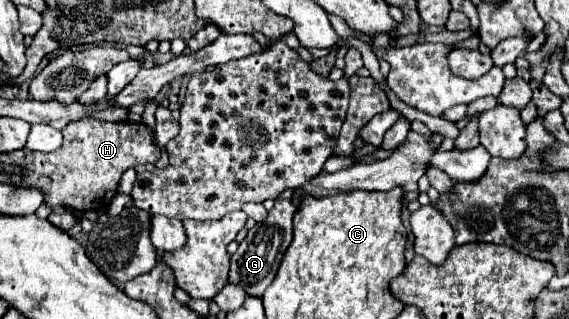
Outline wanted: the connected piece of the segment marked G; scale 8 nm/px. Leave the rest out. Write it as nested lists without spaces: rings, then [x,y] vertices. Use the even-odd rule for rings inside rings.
[[[276,200],[274,208],[268,212],[262,224],[256,224],[248,230],[248,236],[240,242],[240,248],[232,254],[230,262],[230,280],[242,284],[248,296],[262,296],[264,290],[276,276],[276,270],[282,262],[286,248],[292,242],[292,218],[296,214],[296,206],[290,200]]]

